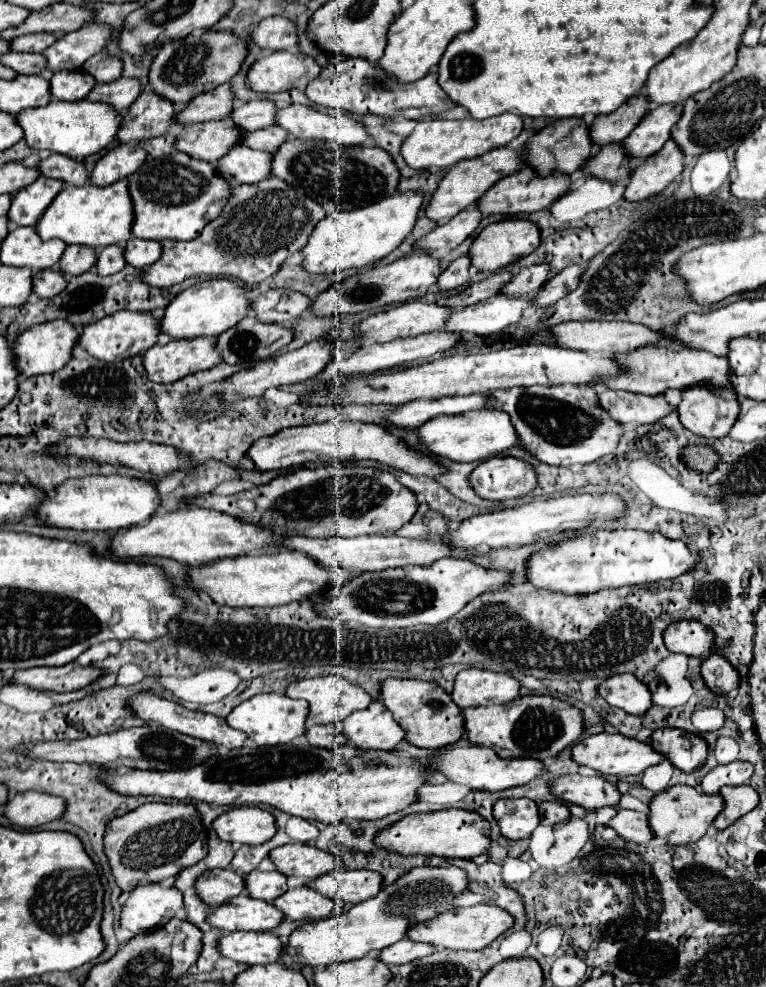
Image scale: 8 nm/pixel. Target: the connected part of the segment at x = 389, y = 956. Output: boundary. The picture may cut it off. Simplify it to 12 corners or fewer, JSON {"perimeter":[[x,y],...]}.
{"perimeter":[[402,938],[378,950],[384,964],[406,964],[434,946]]}

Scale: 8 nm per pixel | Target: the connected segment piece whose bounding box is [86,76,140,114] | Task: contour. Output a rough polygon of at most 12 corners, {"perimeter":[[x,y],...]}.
{"perimeter":[[122,76],[96,84],[86,100],[124,114],[140,94],[140,82]]}

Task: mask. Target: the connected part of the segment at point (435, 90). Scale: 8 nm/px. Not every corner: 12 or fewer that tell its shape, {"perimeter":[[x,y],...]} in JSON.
{"perimeter":[[362,58],[304,94],[340,112],[424,120],[452,108],[436,72],[412,84]]}

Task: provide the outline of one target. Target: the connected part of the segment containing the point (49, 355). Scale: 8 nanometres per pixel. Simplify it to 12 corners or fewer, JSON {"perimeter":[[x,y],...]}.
{"perimeter":[[64,320],[26,328],[12,344],[18,374],[64,368],[78,332]]}

